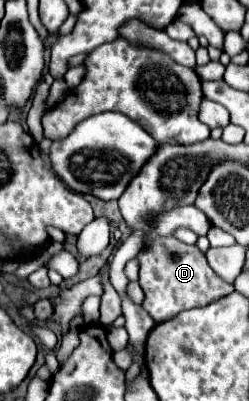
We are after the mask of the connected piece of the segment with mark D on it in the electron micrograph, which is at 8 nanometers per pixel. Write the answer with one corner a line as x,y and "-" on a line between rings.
153,237
147,239
145,247
137,255
139,259
139,285
145,293
143,309
157,321
163,323
173,319
177,313
193,307
205,307
229,293
233,285
223,281
209,265
197,245
187,245
175,237

